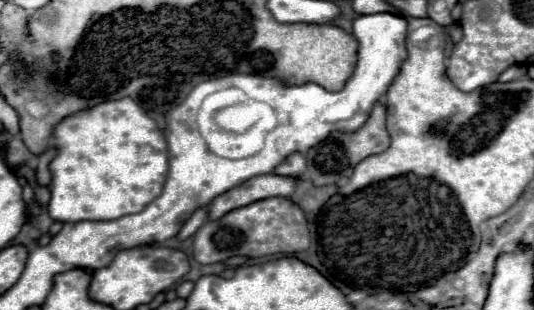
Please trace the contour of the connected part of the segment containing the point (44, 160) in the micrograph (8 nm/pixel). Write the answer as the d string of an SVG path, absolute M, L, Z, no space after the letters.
M49 147L45 153L39 155L39 163L37 163L37 171L35 171L35 179L37 185L49 185L51 181L51 173L49 173L49 161L55 157L55 149Z

